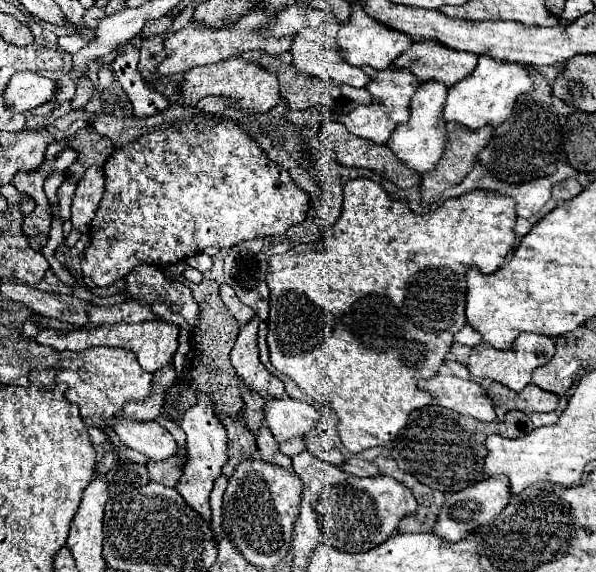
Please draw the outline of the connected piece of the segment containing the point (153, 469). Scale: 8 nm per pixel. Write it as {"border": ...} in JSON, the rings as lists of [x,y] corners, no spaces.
{"border":[[[173,455],[171,459],[165,459],[165,461],[155,461],[155,463],[149,461],[147,469],[149,469],[151,481],[163,483],[167,487],[177,487],[179,477],[183,473],[183,459],[181,455]]]}

